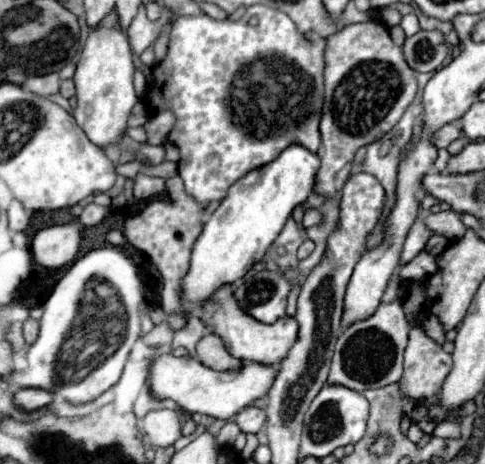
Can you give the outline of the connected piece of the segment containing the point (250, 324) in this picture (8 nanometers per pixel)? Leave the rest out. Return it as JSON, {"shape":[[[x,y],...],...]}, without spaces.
{"shape":[[[225,284],[219,290],[215,290],[213,296],[201,304],[199,310],[201,310],[201,320],[207,326],[211,326],[215,336],[219,336],[223,340],[223,346],[227,348],[227,352],[231,352],[231,356],[235,356],[243,362],[263,362],[263,364],[275,366],[287,356],[289,348],[297,340],[297,322],[293,318],[283,316],[275,324],[267,326],[267,324],[255,320],[253,316],[247,316],[247,312],[243,312],[243,308],[239,308],[239,302],[235,300],[231,284]]]}

